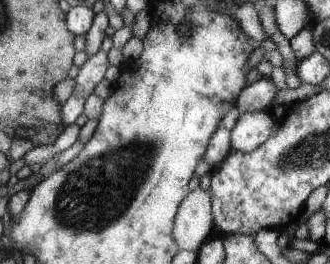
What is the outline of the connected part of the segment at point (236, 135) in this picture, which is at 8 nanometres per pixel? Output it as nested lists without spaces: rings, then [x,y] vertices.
[[[271,111],[262,113],[244,113],[231,130],[231,149],[252,153],[264,145],[276,130],[275,119]]]

